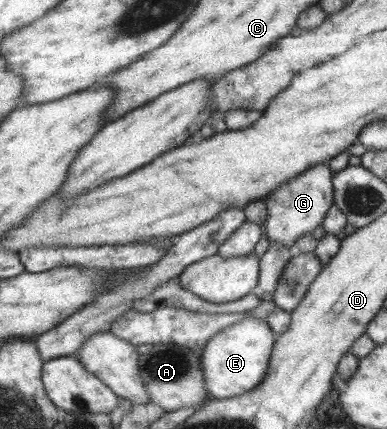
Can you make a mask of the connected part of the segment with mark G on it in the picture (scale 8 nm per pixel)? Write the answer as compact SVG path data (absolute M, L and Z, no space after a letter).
M329 162L314 165L308 170L281 184L265 199L267 206L266 235L270 242L277 242L294 249L295 241L305 234L313 233L322 225L329 208L333 206L333 170Z

